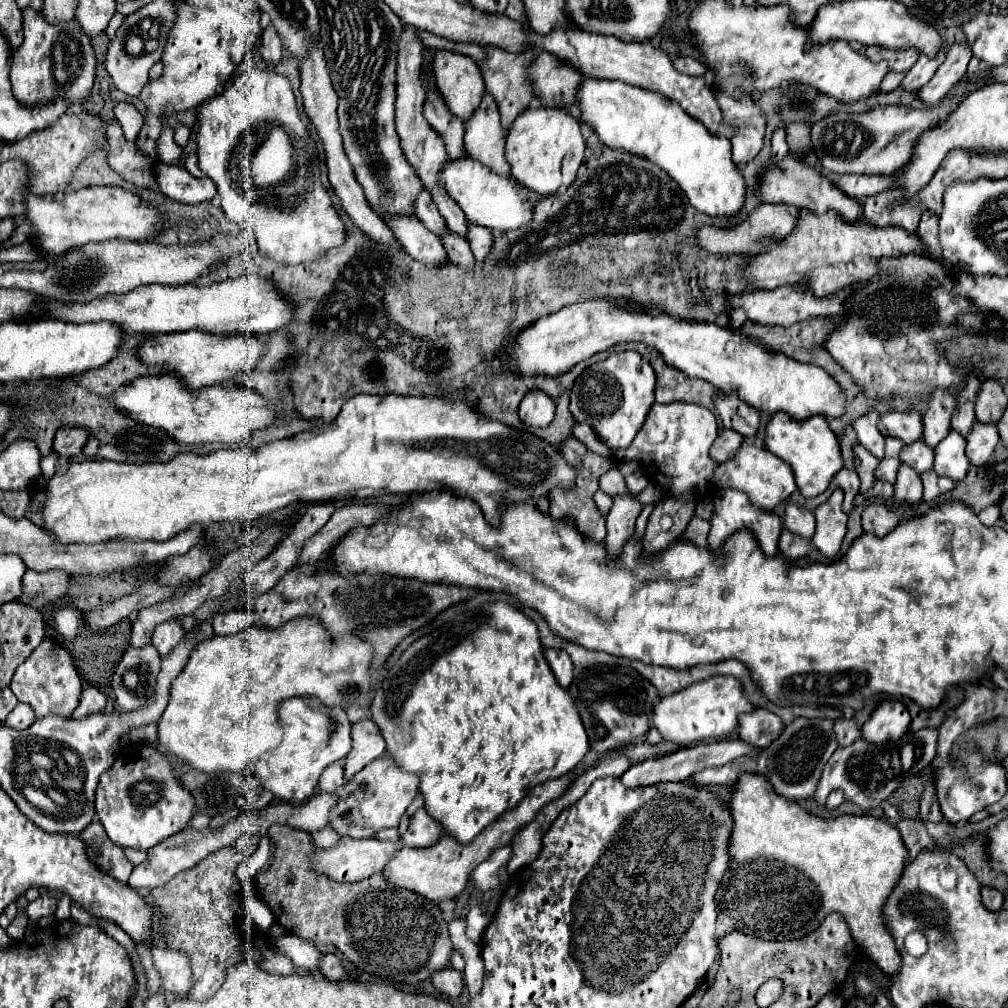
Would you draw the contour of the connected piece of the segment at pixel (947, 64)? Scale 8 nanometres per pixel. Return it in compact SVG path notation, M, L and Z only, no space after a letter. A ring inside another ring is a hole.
M951 44L947 48L947 58L941 64L941 68L935 72L935 76L917 92L919 100L927 104L937 104L957 80L961 80L967 74L967 64L971 60L971 48L965 44Z

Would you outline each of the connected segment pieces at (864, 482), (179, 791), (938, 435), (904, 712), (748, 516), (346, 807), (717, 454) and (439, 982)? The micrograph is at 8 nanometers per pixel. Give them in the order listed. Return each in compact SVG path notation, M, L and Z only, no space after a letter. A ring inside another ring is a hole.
M859 442L853 446L853 454L855 454L855 470L861 478L861 492L867 492L875 482L873 472L877 468L879 460L867 448L863 448Z
M143 744L139 748L121 752L115 758L115 764L101 774L99 786L97 786L97 798L95 798L95 808L97 808L97 818L107 830L107 836L121 848L137 848L137 850L149 850L161 840L167 840L173 836L173 832L181 832L187 826L191 826L191 818L195 814L195 800L189 794L187 788L175 778L173 766L167 760L165 754L161 754L157 748Z
M933 390L927 396L927 408L923 410L923 440L935 448L951 430L951 416L955 410L955 396L951 390Z
M883 700L863 724L861 732L865 740L879 744L887 740L899 740L909 730L909 724L911 716L905 704L899 700Z
M733 488L719 490L717 500L713 504L713 516L709 522L711 522L711 530L709 530L707 542L709 542L711 550L717 550L729 534L735 534L737 530L745 528L757 536L757 540L759 540L759 544L767 556L773 556L777 552L777 542L779 542L779 534L781 534L781 518L775 512L765 512L765 510L753 506L749 496L745 496L743 492L737 492Z
M385 752L371 764L367 764L353 780L345 782L343 790L337 796L337 804L329 814L329 826L339 836L351 838L371 838L383 828L399 826L401 816L405 814L407 806L413 802L415 794L419 792L419 776L401 770L395 760Z
M723 430L717 440L713 442L711 450L709 450L709 456L717 462L717 464L723 464L725 460L731 460L733 454L737 452L737 448L741 446L743 442L743 436L733 432L733 430Z
M445 968L441 972L435 972L433 976L433 984L439 992L443 992L449 998L457 998L463 992L465 980L463 980L463 972L453 970L453 968Z

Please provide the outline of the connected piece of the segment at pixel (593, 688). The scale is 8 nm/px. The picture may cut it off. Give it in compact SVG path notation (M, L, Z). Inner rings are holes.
M603 664L583 668L575 672L573 684L567 690L577 704L593 752L607 754L613 748L641 742L645 738L649 730L651 710L657 702L657 690L635 668L609 668Z

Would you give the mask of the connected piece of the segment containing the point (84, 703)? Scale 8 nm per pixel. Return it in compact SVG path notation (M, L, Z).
M87 686L81 692L81 700L79 700L79 706L73 712L73 718L81 718L81 716L87 716L87 714L103 712L105 704L107 704L107 696L101 690L97 690L95 686Z

